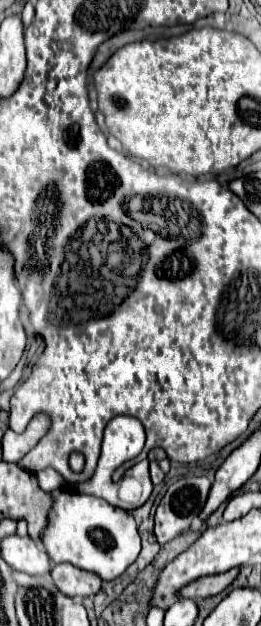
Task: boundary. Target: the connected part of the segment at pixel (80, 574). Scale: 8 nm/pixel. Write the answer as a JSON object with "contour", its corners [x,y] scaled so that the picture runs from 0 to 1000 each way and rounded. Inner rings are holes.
{"contour":[[[264,899],[211,903],[195,919],[203,919],[211,938],[264,954],[341,954],[387,941],[387,925],[372,919],[295,909]]]}

